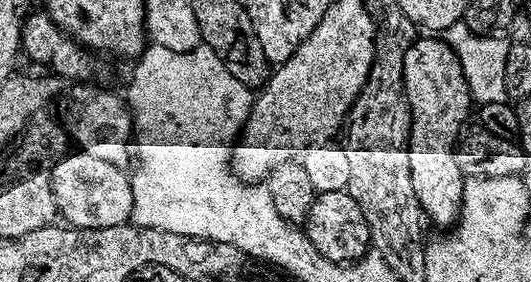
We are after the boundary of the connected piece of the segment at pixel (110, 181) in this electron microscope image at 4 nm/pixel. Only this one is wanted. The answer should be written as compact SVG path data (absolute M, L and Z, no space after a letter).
M81 150L71 151L58 160L50 175L50 185L54 195L54 207L60 216L66 219L63 221L76 228L103 228L127 223L132 214L132 186L129 175L125 171L122 173L118 170L120 170L118 164L104 162L104 158L96 158Z

